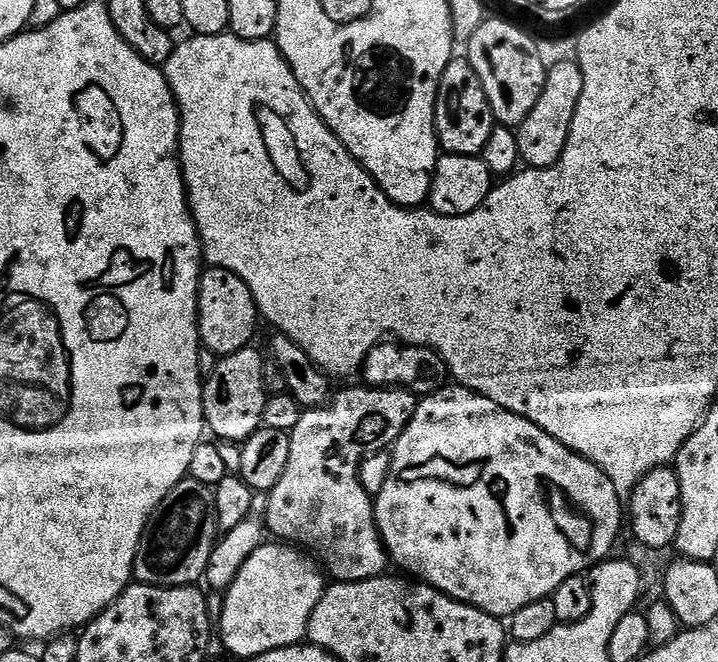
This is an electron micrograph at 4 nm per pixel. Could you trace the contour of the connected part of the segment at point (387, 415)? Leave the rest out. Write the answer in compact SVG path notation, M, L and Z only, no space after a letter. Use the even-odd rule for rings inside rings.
M359 386L337 391L334 399L323 408L309 408L301 411L298 426L290 433L290 458L286 471L278 478L278 486L267 493L268 520L266 528L273 537L283 538L293 546L299 546L311 554L322 565L323 571L333 581L369 580L385 575L390 557L384 548L384 540L376 525L376 506L373 497L368 496L360 481L360 463L375 452L391 449L396 440L406 430L418 403L415 392L407 388L374 388Z

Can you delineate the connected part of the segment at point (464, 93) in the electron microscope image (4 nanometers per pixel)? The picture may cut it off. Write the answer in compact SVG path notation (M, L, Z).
M453 58L442 74L436 95L436 139L439 140L441 149L449 156L480 156L496 126L486 90L482 90L482 82L474 66L470 66L467 58Z

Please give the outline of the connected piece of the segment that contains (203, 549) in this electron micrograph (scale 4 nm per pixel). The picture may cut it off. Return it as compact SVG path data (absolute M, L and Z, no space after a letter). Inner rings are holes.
M185 478L162 498L148 519L146 530L134 558L132 575L135 583L187 588L204 580L204 571L218 539L216 522L216 493L202 482Z

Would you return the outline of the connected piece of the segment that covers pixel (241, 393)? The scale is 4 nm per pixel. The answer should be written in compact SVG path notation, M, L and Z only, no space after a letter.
M249 346L234 354L217 359L214 374L204 380L204 423L207 431L212 432L217 441L243 442L249 440L264 422L264 407L268 405L269 393L264 386L265 357L255 352L255 347Z

